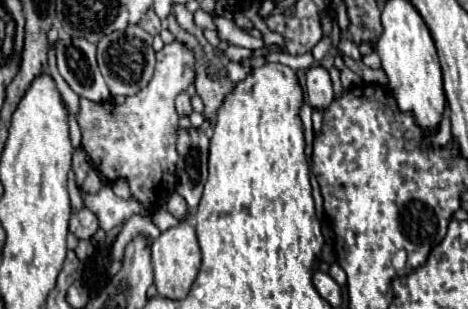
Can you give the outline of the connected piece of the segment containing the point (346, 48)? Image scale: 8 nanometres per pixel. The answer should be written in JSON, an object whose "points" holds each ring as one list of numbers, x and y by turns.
{"points":[[343,38,343,40,339,42,337,50,339,50,339,54,347,54,347,56,351,56,353,60,361,60,361,52,359,52,357,44,351,42,351,40,345,40,345,38]]}

